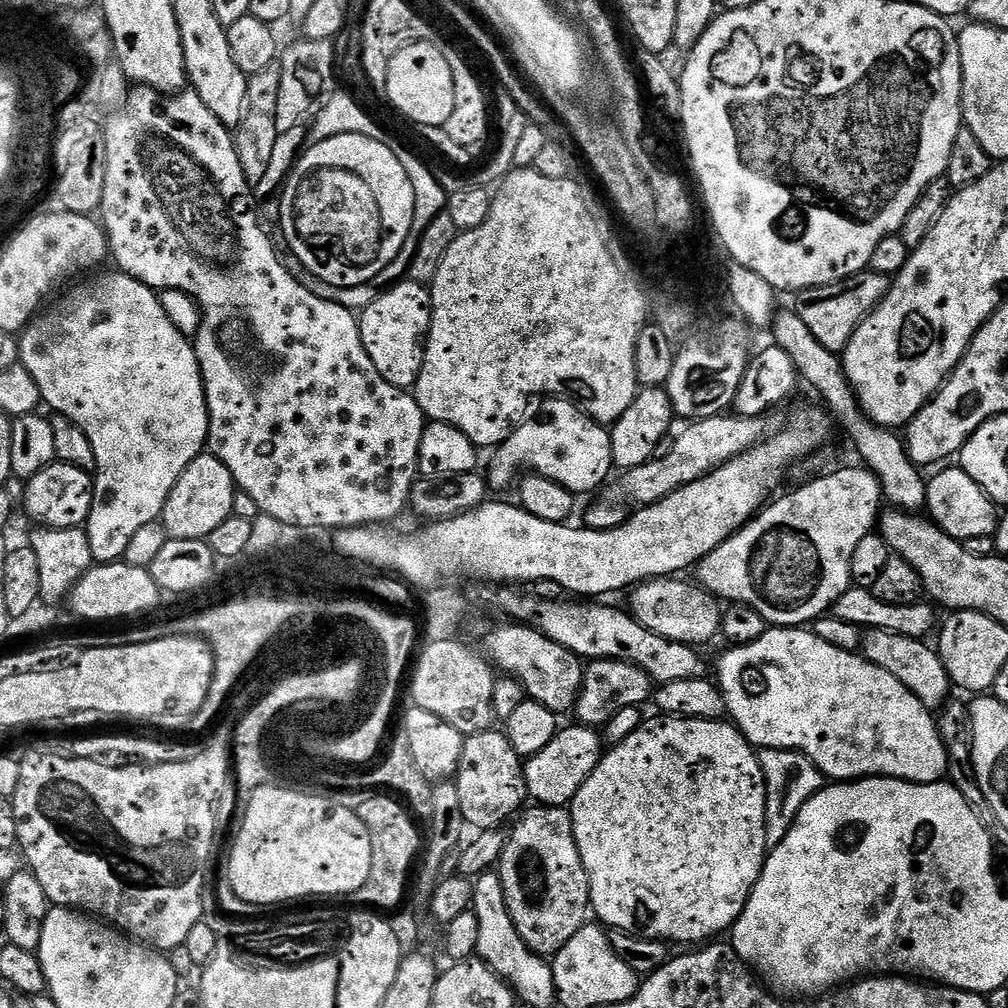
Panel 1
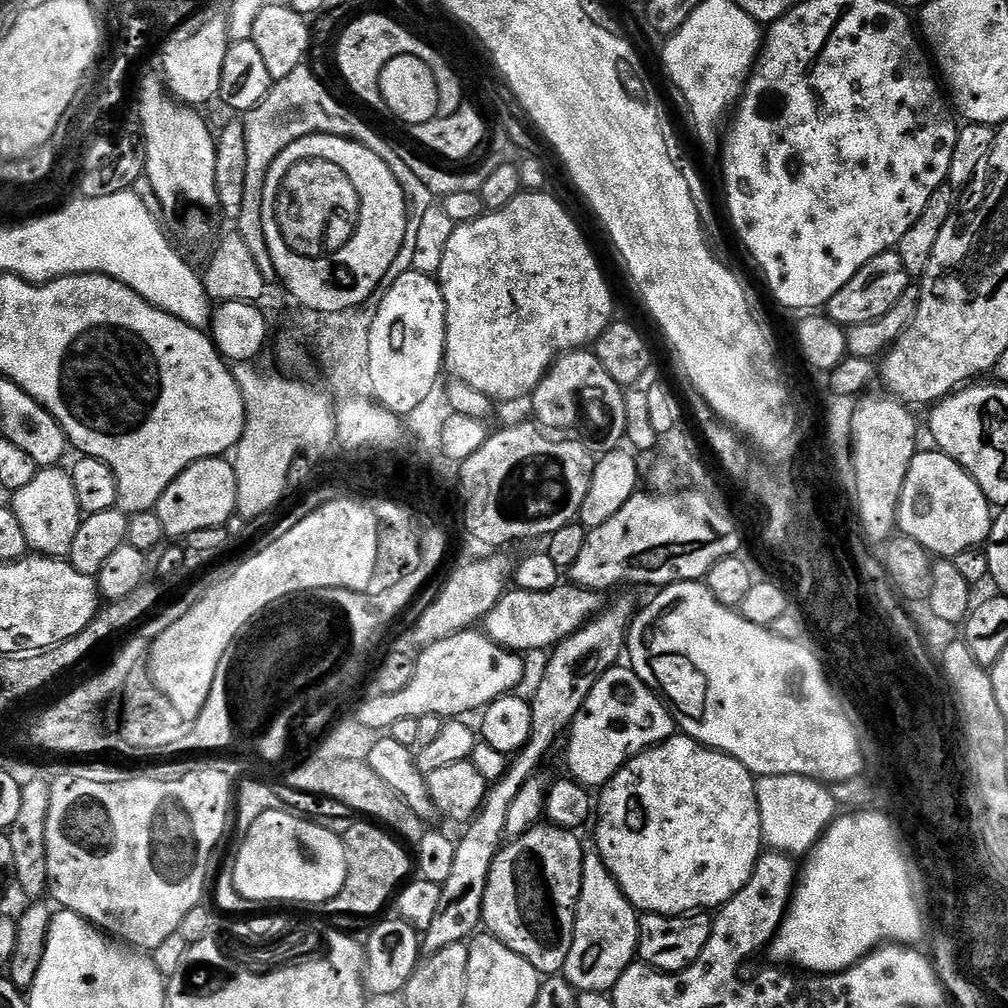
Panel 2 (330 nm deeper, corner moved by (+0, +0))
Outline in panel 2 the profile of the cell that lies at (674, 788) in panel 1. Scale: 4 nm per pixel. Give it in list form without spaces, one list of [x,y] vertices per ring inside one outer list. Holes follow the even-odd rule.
[[[674,734],[669,740],[664,740],[654,748],[647,748],[645,752],[639,752],[626,766],[614,774],[609,784],[604,785],[598,792],[598,807],[594,812],[594,824],[596,820],[596,848],[595,851],[602,858],[602,862],[610,870],[610,874],[618,882],[622,894],[641,913],[654,916],[683,916],[695,914],[701,910],[716,910],[725,904],[746,882],[750,882],[750,874],[754,874],[754,866],[762,855],[762,822],[758,814],[758,794],[756,793],[757,777],[742,762],[738,762],[732,756],[724,752],[716,752],[700,744],[697,740],[691,740],[689,736]]]

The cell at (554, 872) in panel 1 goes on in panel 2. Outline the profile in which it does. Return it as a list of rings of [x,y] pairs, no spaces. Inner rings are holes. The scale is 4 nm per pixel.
[[[547,822],[522,834],[517,840],[508,840],[490,866],[490,878],[486,882],[484,915],[482,924],[514,954],[526,958],[545,977],[563,973],[566,958],[570,954],[570,942],[576,921],[576,899],[582,890],[582,866],[586,849],[580,845],[575,831],[557,828]]]

